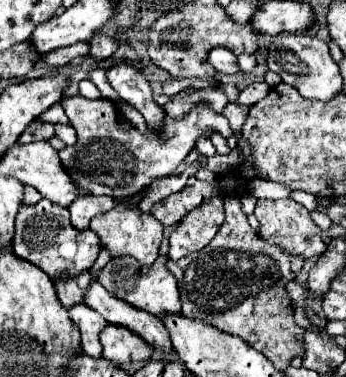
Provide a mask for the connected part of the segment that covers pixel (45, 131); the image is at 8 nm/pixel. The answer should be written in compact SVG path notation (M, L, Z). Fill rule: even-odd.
M39 118L33 120L23 134L19 136L19 144L29 144L29 142L37 142L37 140L51 140L55 136L55 124L49 122L41 122Z

